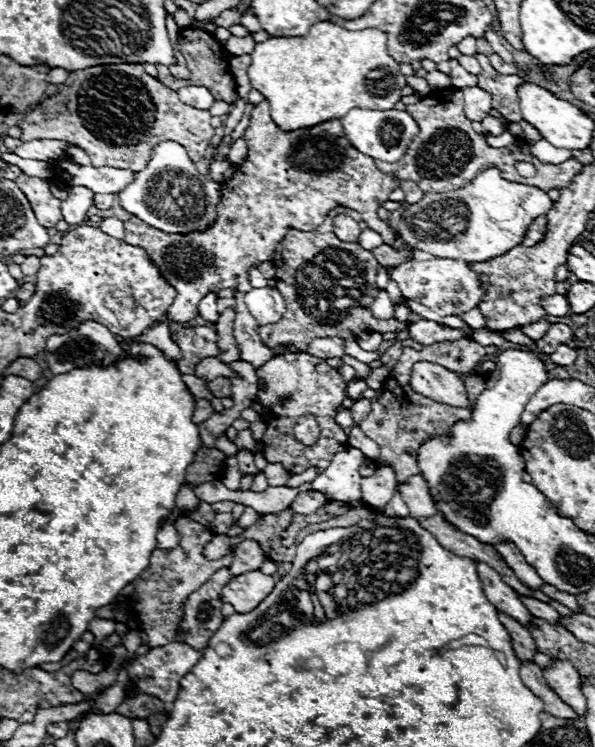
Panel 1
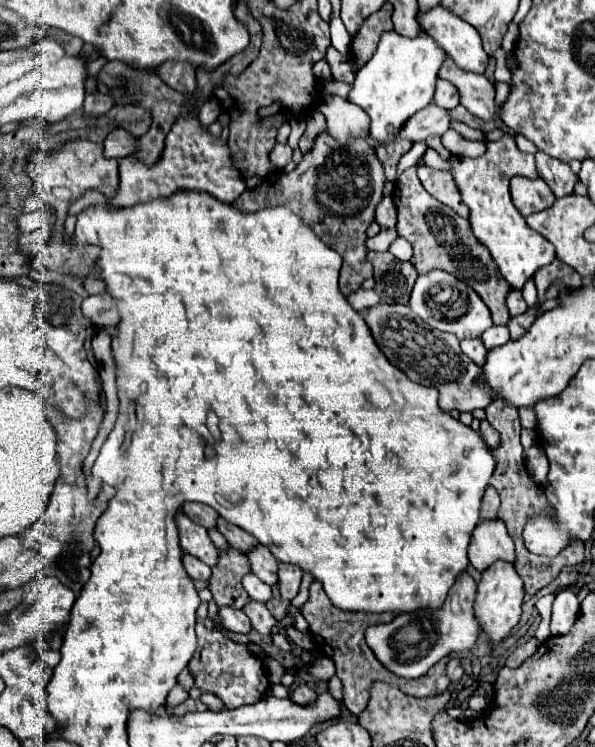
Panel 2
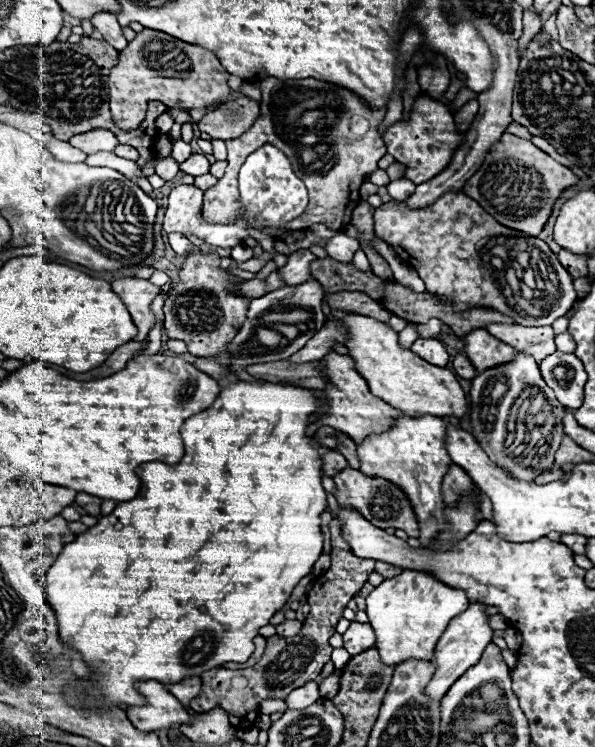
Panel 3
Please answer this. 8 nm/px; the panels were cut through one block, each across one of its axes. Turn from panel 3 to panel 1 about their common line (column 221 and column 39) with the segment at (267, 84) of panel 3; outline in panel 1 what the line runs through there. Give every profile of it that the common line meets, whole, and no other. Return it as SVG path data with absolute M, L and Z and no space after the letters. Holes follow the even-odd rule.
M20 174L16 178L16 184L18 184L18 188L22 188L26 198L30 200L30 204L36 212L36 220L44 228L52 228L52 226L56 226L56 222L62 220L60 200L50 194L44 178L28 178L28 176Z

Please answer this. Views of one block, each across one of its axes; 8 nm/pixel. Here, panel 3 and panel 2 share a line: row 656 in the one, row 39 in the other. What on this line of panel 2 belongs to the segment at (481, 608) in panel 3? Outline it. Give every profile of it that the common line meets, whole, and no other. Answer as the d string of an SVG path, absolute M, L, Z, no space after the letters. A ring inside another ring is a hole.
M442 4L420 12L416 18L424 32L452 56L458 68L476 74L486 72L488 54L482 50L478 32L468 22L462 22L458 16L450 14Z

